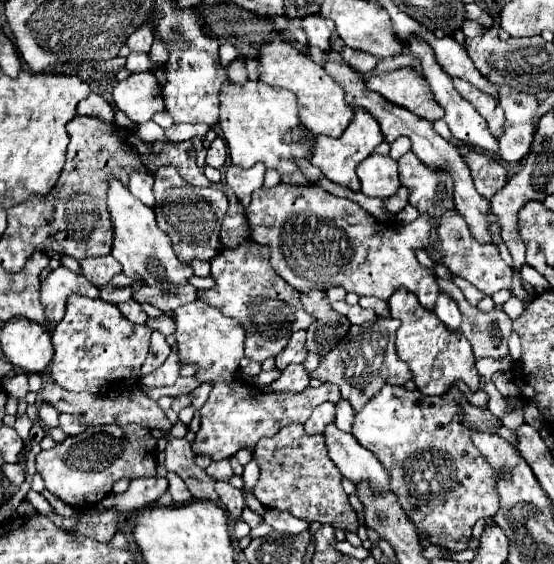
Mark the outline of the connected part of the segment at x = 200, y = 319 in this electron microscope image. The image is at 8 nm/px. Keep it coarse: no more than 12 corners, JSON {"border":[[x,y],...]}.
{"border":[[200,299],[178,307],[180,361],[214,385],[191,443],[220,461],[254,449],[332,383],[266,393],[238,383],[244,329]]}

